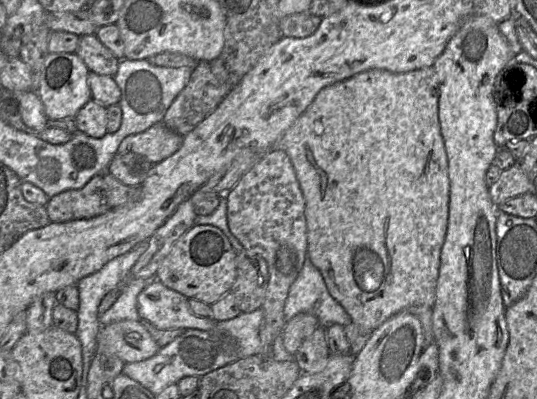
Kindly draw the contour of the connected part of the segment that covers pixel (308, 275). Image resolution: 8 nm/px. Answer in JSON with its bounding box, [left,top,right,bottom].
[284,256,352,328]

